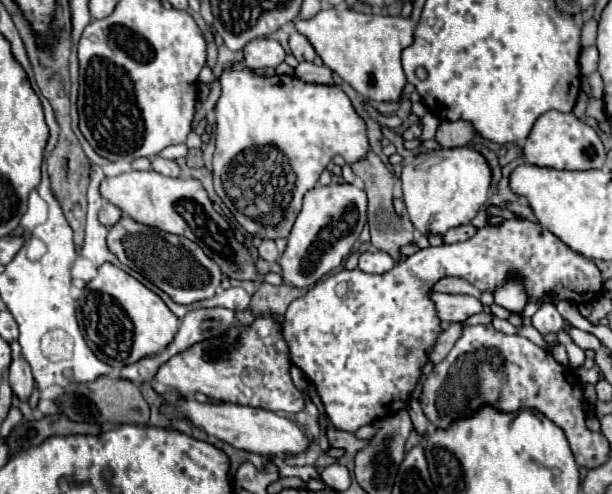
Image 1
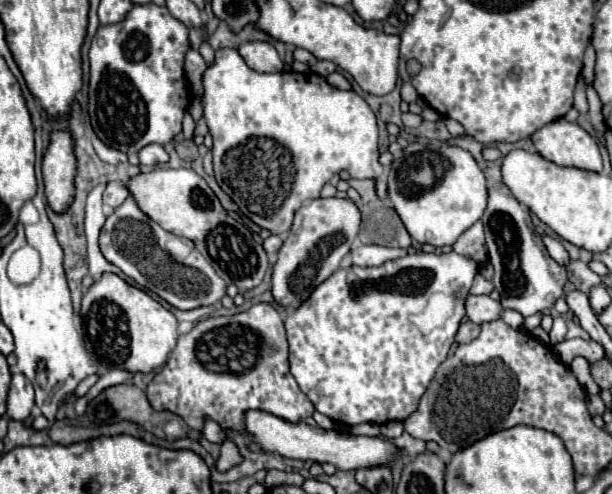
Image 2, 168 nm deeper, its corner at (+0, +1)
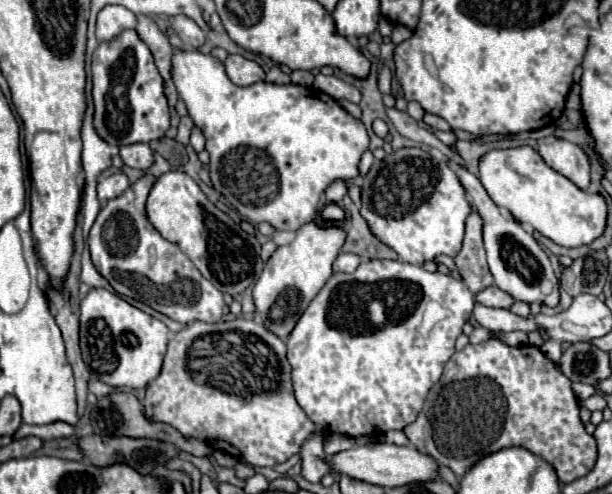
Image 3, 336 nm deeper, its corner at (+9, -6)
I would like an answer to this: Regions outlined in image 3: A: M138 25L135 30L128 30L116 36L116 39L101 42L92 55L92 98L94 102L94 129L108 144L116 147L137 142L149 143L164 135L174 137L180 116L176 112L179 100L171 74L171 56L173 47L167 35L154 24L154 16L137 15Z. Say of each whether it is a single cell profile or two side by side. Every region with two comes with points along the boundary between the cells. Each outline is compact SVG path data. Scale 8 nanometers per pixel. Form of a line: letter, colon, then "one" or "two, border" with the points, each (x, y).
A: two, border (135, 30), (149, 49), (162, 79), (170, 117), (167, 134)

